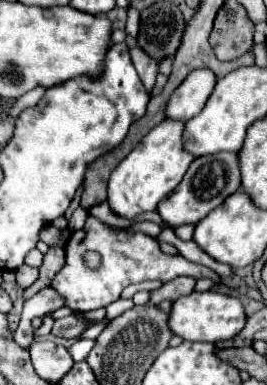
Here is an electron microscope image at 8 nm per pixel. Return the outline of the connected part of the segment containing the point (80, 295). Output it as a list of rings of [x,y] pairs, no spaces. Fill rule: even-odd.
[[[91,215],[87,217],[83,229],[71,233],[69,243],[65,247],[65,255],[67,255],[67,263],[61,269],[61,273],[55,275],[51,287],[67,299],[67,307],[71,307],[75,311],[83,311],[83,313],[107,307],[109,303],[113,303],[121,297],[121,291],[125,287],[129,287],[133,283],[149,281],[149,279],[159,279],[159,281],[167,283],[173,277],[189,275],[189,277],[195,277],[195,279],[209,277],[215,283],[219,283],[219,275],[215,271],[211,271],[209,267],[191,263],[181,255],[165,255],[159,249],[157,239],[153,239],[145,233],[117,231],[111,225],[105,225]],[[87,251],[95,251],[95,253],[101,255],[101,263],[99,263],[97,269],[89,269],[85,265],[83,255]]]

